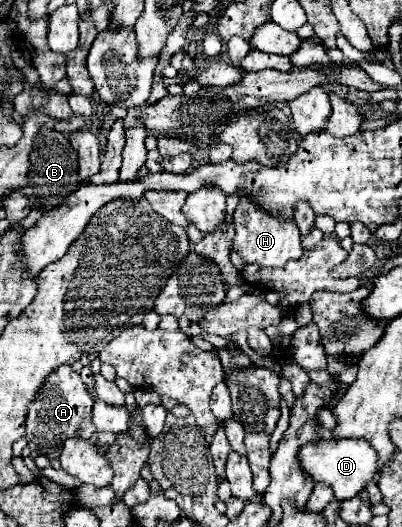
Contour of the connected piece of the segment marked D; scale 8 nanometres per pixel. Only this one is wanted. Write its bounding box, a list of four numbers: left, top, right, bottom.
[298,439,378,499]

